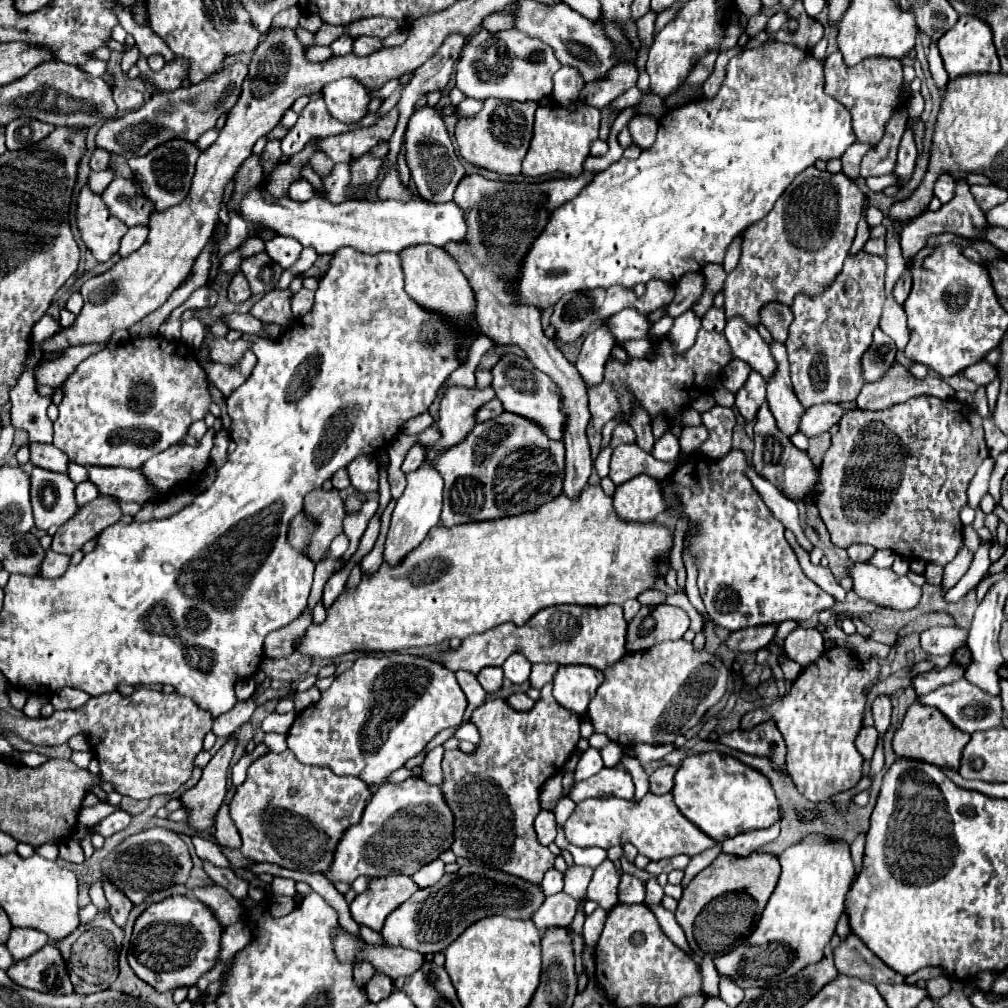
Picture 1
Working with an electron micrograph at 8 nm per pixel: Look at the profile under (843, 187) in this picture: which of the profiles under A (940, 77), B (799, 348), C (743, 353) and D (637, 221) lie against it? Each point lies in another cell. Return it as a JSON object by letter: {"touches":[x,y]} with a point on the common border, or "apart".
{"A":"apart","B":{"touches":[824,286]},"C":{"touches":[743,318]},"D":{"touches":[778,197]}}

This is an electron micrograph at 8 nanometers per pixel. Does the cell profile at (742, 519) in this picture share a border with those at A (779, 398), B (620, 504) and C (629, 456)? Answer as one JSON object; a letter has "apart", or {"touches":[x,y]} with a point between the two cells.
{"A":"apart","B":{"touches":[662,495]},"C":{"touches":[670,473]}}

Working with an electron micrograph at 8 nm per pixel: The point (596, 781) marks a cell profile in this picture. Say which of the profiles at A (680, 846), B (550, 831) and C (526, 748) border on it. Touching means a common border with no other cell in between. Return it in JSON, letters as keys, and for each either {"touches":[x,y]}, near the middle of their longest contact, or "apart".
{"A":{"touches":[605,796]},"B":"apart","C":"apart"}

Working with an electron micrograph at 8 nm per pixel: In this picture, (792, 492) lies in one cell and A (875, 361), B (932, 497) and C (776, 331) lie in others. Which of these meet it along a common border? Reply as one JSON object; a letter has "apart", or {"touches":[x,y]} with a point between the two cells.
{"A":"apart","B":{"touches":[821,484]},"C":"apart"}

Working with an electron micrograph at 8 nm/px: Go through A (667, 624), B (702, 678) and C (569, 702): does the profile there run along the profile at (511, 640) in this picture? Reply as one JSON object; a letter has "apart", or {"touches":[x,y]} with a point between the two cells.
{"A":{"touches":[625,639]},"B":{"touches":[616,660]},"C":{"touches":[582,664]}}

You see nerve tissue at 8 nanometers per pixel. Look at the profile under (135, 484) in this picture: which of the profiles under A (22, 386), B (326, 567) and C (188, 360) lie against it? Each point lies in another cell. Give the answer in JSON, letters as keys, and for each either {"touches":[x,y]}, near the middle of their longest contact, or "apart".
{"A":"apart","B":"apart","C":{"touches":[113,466]}}

